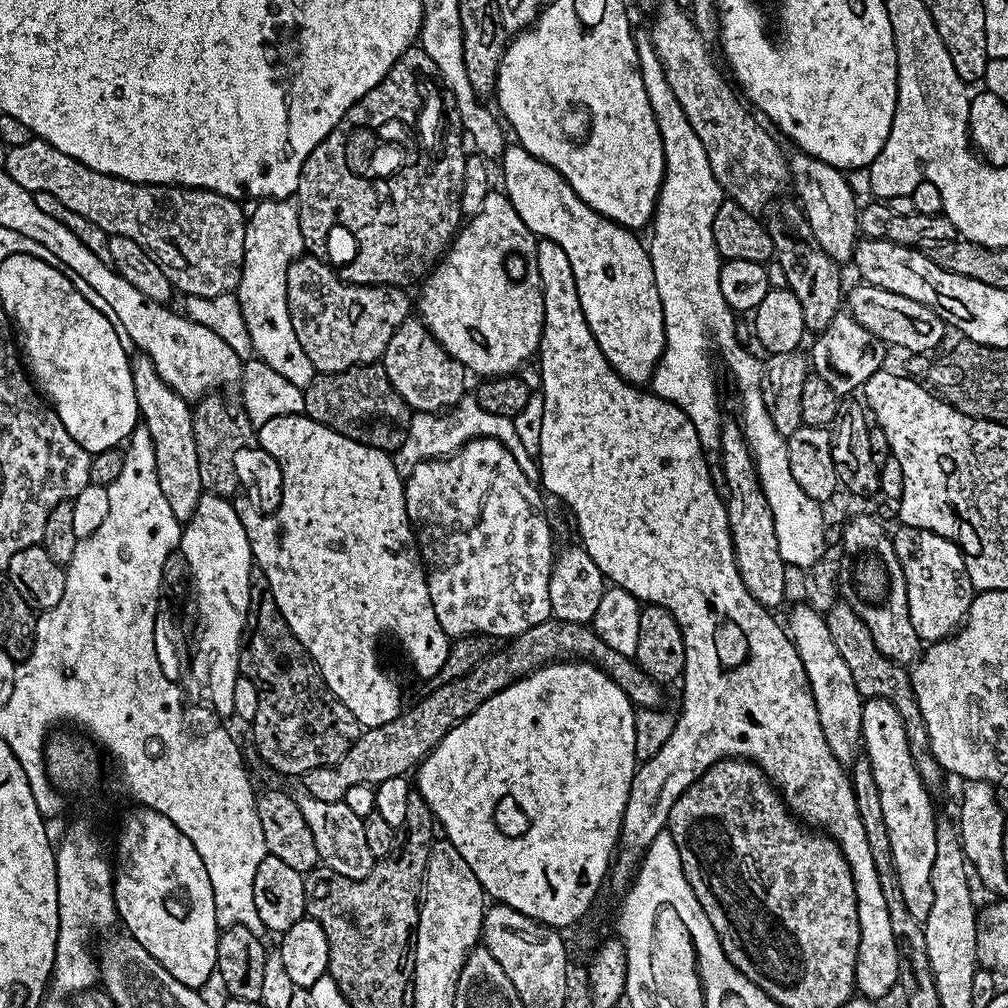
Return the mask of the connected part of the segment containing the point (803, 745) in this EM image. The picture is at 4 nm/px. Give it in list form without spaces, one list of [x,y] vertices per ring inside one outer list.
[[[541,239],[536,245],[536,257],[538,258],[540,282],[544,286],[544,333],[540,339],[538,349],[538,361],[540,360],[540,386],[538,388],[543,393],[545,400],[545,410],[542,415],[541,446],[538,455],[538,472],[540,468],[541,480],[539,480],[539,483],[547,495],[549,492],[550,495],[557,496],[572,511],[572,516],[576,519],[576,532],[580,535],[579,543],[586,550],[586,554],[590,554],[590,558],[594,558],[594,566],[598,566],[598,570],[602,570],[605,581],[611,582],[617,588],[625,588],[627,592],[634,594],[636,600],[644,604],[657,604],[666,610],[670,610],[670,614],[674,614],[674,622],[678,622],[678,626],[682,630],[682,638],[686,646],[686,662],[684,663],[684,674],[682,677],[684,705],[681,706],[680,710],[678,709],[676,725],[670,734],[670,738],[666,739],[665,745],[653,757],[643,761],[637,767],[636,773],[632,775],[632,785],[628,791],[628,801],[624,807],[624,820],[620,823],[620,839],[618,841],[620,849],[615,853],[614,863],[610,868],[610,880],[613,880],[616,884],[625,883],[624,885],[627,885],[633,879],[644,852],[650,846],[650,842],[657,834],[665,831],[672,804],[693,784],[696,777],[702,775],[705,770],[710,766],[714,766],[720,760],[729,758],[751,760],[772,781],[776,791],[780,794],[780,799],[788,805],[788,811],[797,820],[831,836],[835,840],[836,845],[842,850],[842,854],[852,871],[854,890],[858,898],[860,941],[858,942],[858,962],[856,963],[856,992],[869,1001],[880,1002],[884,995],[898,984],[900,979],[900,951],[898,950],[898,942],[894,938],[894,929],[890,926],[890,910],[886,910],[886,897],[882,894],[882,882],[878,882],[878,866],[874,866],[874,854],[870,852],[870,842],[866,836],[866,826],[862,824],[862,818],[860,817],[860,810],[856,801],[856,790],[852,787],[852,778],[846,771],[845,765],[841,764],[838,758],[834,756],[826,742],[822,724],[819,722],[819,712],[813,707],[806,670],[803,669],[803,664],[799,660],[799,654],[796,653],[795,646],[792,644],[792,639],[786,631],[785,625],[781,621],[779,624],[772,617],[775,615],[769,609],[762,607],[750,594],[750,590],[746,590],[746,586],[742,582],[742,574],[738,570],[736,559],[734,558],[734,546],[732,545],[732,535],[728,525],[728,505],[725,497],[721,493],[719,496],[716,493],[715,486],[712,485],[712,476],[708,473],[708,460],[704,457],[706,449],[700,443],[698,430],[694,430],[694,422],[690,422],[690,418],[686,418],[686,414],[678,405],[671,404],[668,400],[663,400],[662,397],[656,395],[651,390],[645,390],[643,387],[635,384],[629,384],[627,380],[621,378],[610,366],[610,362],[602,354],[602,350],[594,338],[594,334],[590,334],[590,326],[586,322],[584,311],[578,302],[574,266],[570,266],[570,258],[566,258],[566,250],[562,250],[562,246],[558,246],[558,242]]]

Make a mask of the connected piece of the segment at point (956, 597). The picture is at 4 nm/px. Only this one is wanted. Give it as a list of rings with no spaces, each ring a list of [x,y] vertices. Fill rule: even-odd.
[[[899,525],[897,529],[891,535],[892,545],[899,557],[903,577],[906,578],[910,622],[921,641],[943,640],[967,617],[968,606],[974,595],[963,552],[955,541],[932,531],[904,525]]]

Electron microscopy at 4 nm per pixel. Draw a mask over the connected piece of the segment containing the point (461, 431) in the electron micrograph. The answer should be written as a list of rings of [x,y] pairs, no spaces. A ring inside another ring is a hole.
[[[474,398],[460,400],[455,406],[441,413],[438,412],[417,412],[412,417],[406,442],[391,453],[394,466],[400,471],[401,477],[407,478],[416,466],[427,460],[442,460],[445,456],[452,456],[463,444],[478,438],[494,438],[501,440],[514,454],[518,466],[522,470],[531,473],[534,468],[534,456],[526,452],[522,446],[521,439],[514,428],[513,417],[502,414],[490,414],[490,410],[482,410],[482,406]]]

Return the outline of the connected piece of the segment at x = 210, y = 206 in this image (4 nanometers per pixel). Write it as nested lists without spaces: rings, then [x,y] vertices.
[[[34,138],[22,146],[8,149],[2,162],[3,171],[18,182],[18,186],[26,186],[33,194],[45,192],[54,194],[62,206],[74,210],[74,214],[82,214],[94,226],[107,232],[109,236],[134,238],[158,266],[162,266],[162,274],[170,278],[173,289],[187,296],[214,296],[235,293],[240,285],[240,275],[244,265],[244,247],[246,246],[246,212],[241,201],[231,200],[217,192],[205,188],[182,188],[166,184],[135,184],[110,174],[102,174],[98,170],[90,170],[82,162],[70,158],[70,154],[62,154],[45,140]]]

